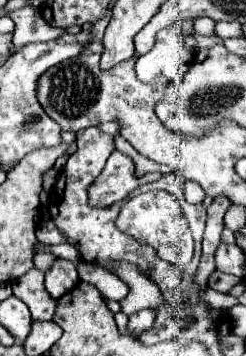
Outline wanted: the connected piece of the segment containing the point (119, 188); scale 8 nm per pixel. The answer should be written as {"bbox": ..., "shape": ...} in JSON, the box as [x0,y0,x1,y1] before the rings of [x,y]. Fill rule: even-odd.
{"bbox":[89,151,161,207],"shape":[[[113,151],[107,159],[103,173],[89,187],[89,205],[91,207],[109,207],[125,199],[133,189],[143,183],[161,179],[161,173],[145,173],[143,177],[135,175],[135,163],[121,151]]]}

